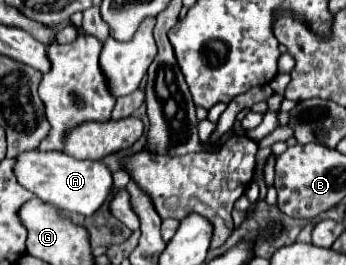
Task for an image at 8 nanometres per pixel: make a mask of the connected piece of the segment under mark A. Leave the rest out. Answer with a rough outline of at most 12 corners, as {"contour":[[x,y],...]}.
{"contour":[[25,151],[17,181],[41,201],[91,217],[113,189],[103,161]]}

